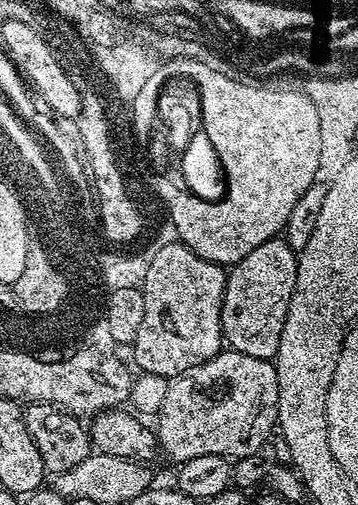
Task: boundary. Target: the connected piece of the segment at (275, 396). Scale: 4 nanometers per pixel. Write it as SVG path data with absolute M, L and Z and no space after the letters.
M227 347L222 351L210 357L205 363L201 363L197 367L193 367L188 373L183 373L180 377L174 378L168 384L165 391L164 402L157 414L157 436L159 439L159 448L162 456L167 456L169 460L175 461L174 463L182 463L189 459L197 459L197 455L221 455L228 459L238 459L241 457L253 457L260 452L259 448L267 441L267 436L272 432L273 434L277 429L277 422L279 419L279 392L277 391L277 371L275 370L274 360L266 361L265 359L257 359L253 355L245 355L238 353L236 349Z

